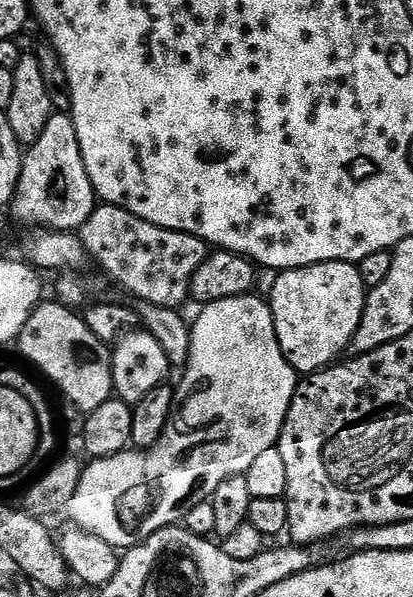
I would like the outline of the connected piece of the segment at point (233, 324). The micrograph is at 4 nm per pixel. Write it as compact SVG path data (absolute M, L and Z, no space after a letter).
M258 294L242 295L241 297L229 297L225 301L213 301L202 308L203 311L191 323L191 361L182 372L183 380L179 387L174 388L176 404L171 412L171 420L165 425L163 435L159 438L159 444L150 449L128 449L117 453L108 459L91 459L84 466L83 476L77 485L77 493L69 501L66 514L72 515L72 520L78 521L86 530L94 535L100 535L110 547L116 549L126 549L129 547L138 547L153 533L157 533L166 527L176 526L180 521L186 520L187 510L197 503L208 502L211 494L225 481L234 475L242 475L257 461L260 453L265 453L265 449L276 446L279 441L279 434L287 420L289 405L293 401L293 393L297 386L297 372L291 368L289 361L283 355L281 345L277 341L277 329L273 321L270 302L266 298L258 299Z

